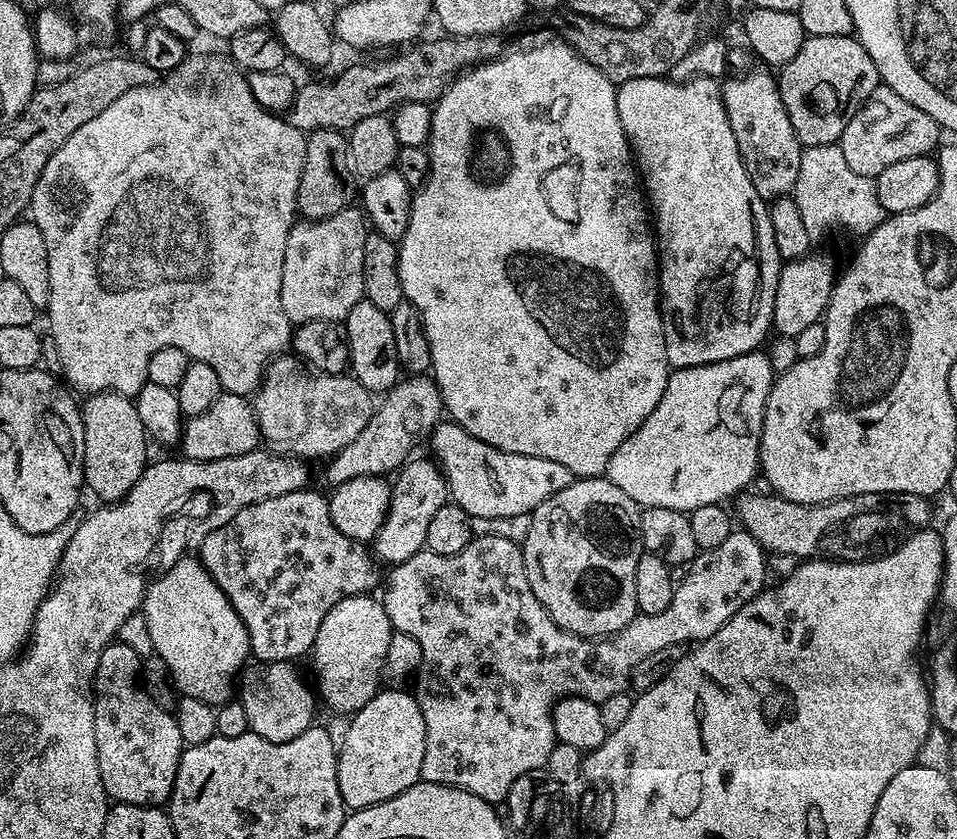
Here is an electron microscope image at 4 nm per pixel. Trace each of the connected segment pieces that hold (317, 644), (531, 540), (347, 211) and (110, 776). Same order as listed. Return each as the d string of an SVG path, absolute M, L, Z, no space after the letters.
M352 597L338 602L322 621L310 653L310 661L316 667L315 687L319 699L336 712L361 712L382 688L384 659L394 629L383 603L372 599Z
M603 475L573 479L572 484L551 496L530 513L530 530L522 542L526 578L534 598L542 602L546 614L570 636L585 640L612 638L638 615L634 598L634 574L638 558L644 552L640 540L641 509L629 496L622 494Z
M359 207L343 208L338 214L322 220L305 220L293 223L286 238L286 258L282 262L282 310L293 325L306 322L334 320L342 322L354 310L359 300L365 299L364 267L362 258L366 254L366 238L370 235L366 217Z
M127 643L112 644L101 650L96 660L96 696L92 700L94 742L98 742L98 770L109 801L129 808L160 808L172 798L180 753L186 745L182 742L182 734L178 734L175 715L162 710L145 694L138 679L141 672L141 655L130 650Z

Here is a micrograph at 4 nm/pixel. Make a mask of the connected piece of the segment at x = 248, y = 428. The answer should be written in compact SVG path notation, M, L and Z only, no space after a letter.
M221 391L218 402L206 410L206 414L191 417L180 433L179 451L183 459L196 462L218 462L222 458L242 456L261 447L260 427L253 405L245 397Z

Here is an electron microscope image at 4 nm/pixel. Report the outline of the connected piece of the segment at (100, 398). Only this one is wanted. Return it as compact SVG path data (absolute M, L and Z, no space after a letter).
M101 392L89 396L80 408L82 442L84 443L84 482L100 502L117 502L123 499L142 478L150 463L150 441L138 418L135 403L117 392Z

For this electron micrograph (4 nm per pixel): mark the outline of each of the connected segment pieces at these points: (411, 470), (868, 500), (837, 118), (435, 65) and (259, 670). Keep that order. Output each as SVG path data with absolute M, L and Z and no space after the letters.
M409 459L403 468L395 473L394 483L391 485L392 498L388 507L387 518L380 527L376 539L372 542L375 557L388 566L395 566L408 561L425 549L427 527L430 526L434 514L442 510L444 504L449 503L448 484L444 481L444 473L431 459Z
M744 494L735 501L736 512L734 508L734 516L738 521L739 527L743 531L748 532L754 537L765 553L776 556L797 556L797 561L807 562L813 558L817 560L831 560L833 562L843 562L845 565L858 564L866 560L875 560L889 552L900 543L901 539L907 537L913 530L924 530L929 527L928 524L932 520L932 508L927 499L923 496L915 496L914 494L898 494L897 496L887 496L886 494L862 494L861 496L854 496L850 500L835 500L829 504L795 504L789 500L782 499L781 496L775 494L767 494L768 496L748 496Z
M855 35L830 38L808 36L802 50L798 50L798 54L794 54L794 58L790 58L790 62L786 62L778 72L780 97L786 106L786 114L790 114L790 126L794 126L794 134L804 148L837 143L850 118L864 105L866 98L870 98L872 91L881 87L881 84L880 75L870 54L866 54Z
M503 35L448 36L433 44L413 43L405 47L401 56L394 56L378 64L356 64L348 68L330 84L303 84L296 90L292 107L286 113L289 124L305 134L323 128L347 133L362 118L374 118L395 113L404 104L427 104L440 99L457 76L480 64L498 60L509 51Z
M257 663L256 668L252 667L243 669L238 684L238 702L246 710L251 735L265 744L286 744L313 727L312 715L316 712L318 700L313 689L308 689L303 678L292 669L295 667L262 663Z

